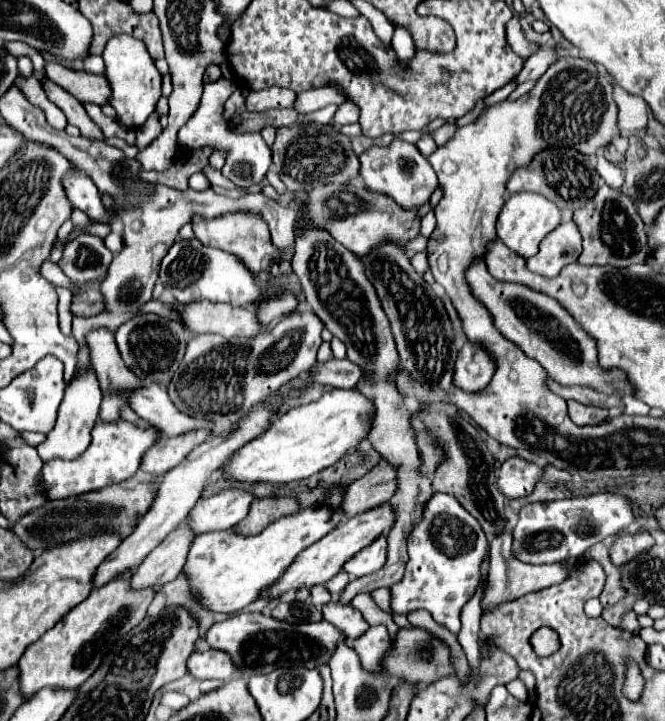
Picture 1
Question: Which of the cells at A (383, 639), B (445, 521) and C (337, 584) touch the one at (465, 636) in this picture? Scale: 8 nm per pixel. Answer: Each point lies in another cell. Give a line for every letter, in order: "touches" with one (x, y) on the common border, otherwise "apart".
A: apart
B: touches (465, 604)
C: apart

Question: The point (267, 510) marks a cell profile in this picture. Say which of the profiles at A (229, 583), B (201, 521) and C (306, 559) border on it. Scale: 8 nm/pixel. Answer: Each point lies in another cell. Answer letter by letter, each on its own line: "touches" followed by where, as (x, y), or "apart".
A: touches (271, 522)
B: touches (247, 513)
C: apart

